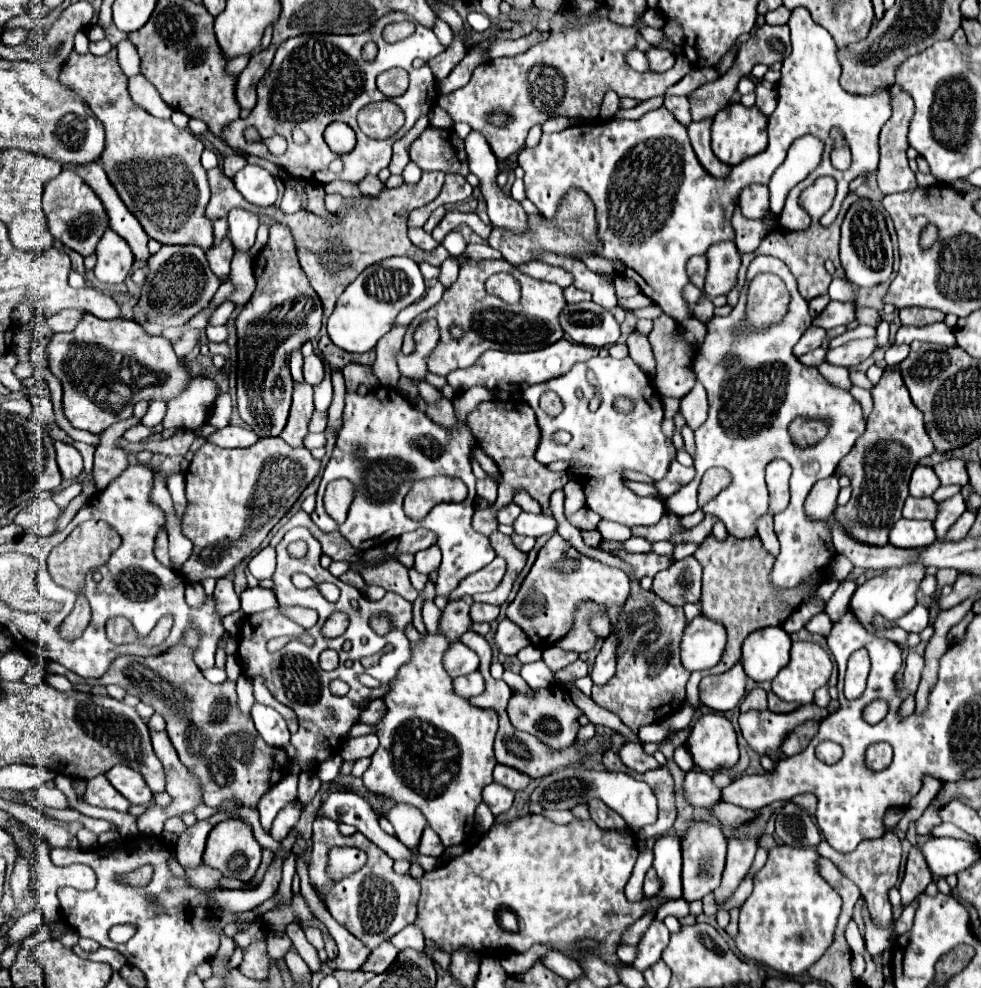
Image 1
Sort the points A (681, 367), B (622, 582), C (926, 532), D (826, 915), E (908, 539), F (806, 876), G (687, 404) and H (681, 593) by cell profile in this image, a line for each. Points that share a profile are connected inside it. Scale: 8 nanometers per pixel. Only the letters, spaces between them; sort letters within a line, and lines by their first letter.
A
B
C E
D F
G
H

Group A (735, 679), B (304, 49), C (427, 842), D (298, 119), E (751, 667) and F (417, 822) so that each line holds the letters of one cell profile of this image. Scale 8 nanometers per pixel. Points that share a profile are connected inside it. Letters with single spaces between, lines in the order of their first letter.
A
B D
C
E
F

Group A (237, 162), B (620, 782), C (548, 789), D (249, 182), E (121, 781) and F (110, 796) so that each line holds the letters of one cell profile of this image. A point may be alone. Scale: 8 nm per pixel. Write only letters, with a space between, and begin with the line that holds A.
A
B C
D
E
F

